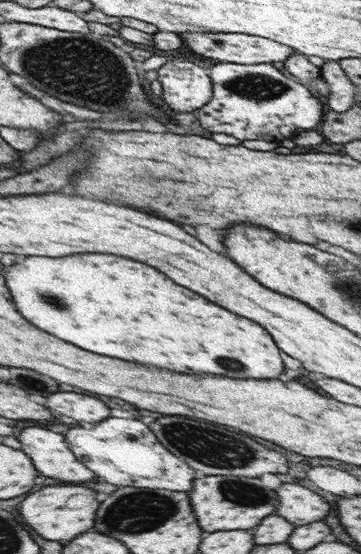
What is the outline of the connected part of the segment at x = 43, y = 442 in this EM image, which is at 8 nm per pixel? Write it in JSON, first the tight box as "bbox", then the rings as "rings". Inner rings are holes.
{"bbox":[18,428,96,484],"rings":[[[24,428],[18,434],[18,442],[22,444],[20,450],[28,450],[28,454],[32,454],[32,462],[36,462],[36,470],[40,470],[44,476],[62,480],[62,482],[76,482],[76,484],[84,484],[84,482],[94,482],[96,474],[92,470],[88,470],[82,462],[78,462],[68,446],[68,442],[64,440],[62,434],[56,434],[52,430],[46,428]]]}

